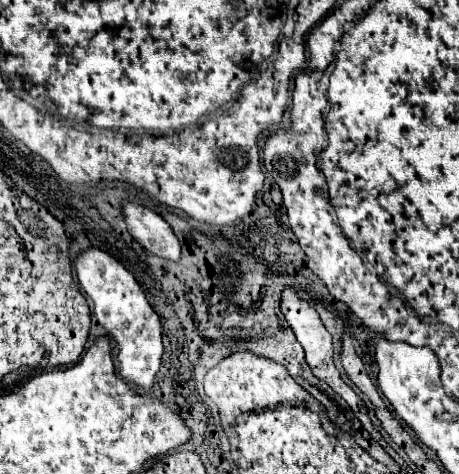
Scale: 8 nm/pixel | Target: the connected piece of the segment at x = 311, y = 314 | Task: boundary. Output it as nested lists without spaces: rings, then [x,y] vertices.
[[[284,286],[282,294],[280,294],[280,308],[282,308],[282,314],[284,314],[284,318],[288,320],[290,328],[294,330],[294,336],[296,336],[298,342],[302,344],[302,348],[304,348],[304,352],[306,352],[306,362],[308,362],[308,366],[312,368],[314,376],[320,378],[320,380],[324,380],[334,392],[338,392],[338,394],[348,402],[348,406],[352,408],[354,414],[366,412],[364,402],[362,402],[362,400],[358,398],[358,394],[340,378],[340,372],[338,372],[336,366],[334,366],[334,360],[332,360],[332,336],[330,336],[328,330],[324,328],[324,324],[322,324],[318,312],[316,312],[306,300],[302,300],[302,298],[298,296],[298,292],[296,292],[294,286]]]

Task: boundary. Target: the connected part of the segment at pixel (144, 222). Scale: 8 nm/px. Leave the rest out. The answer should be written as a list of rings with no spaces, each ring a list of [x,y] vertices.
[[[124,202],[122,216],[128,232],[144,250],[154,256],[164,256],[166,260],[180,258],[180,242],[160,214],[136,202]]]

